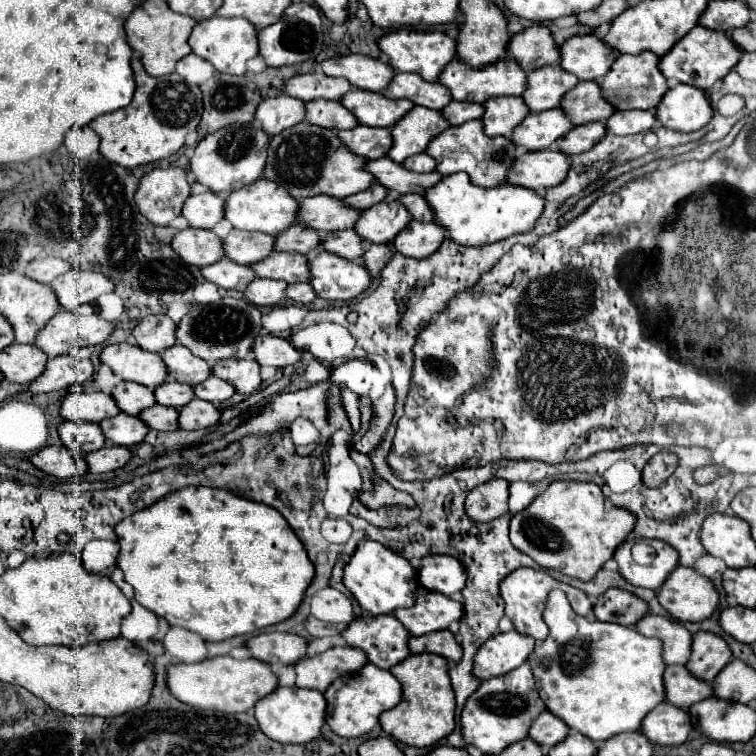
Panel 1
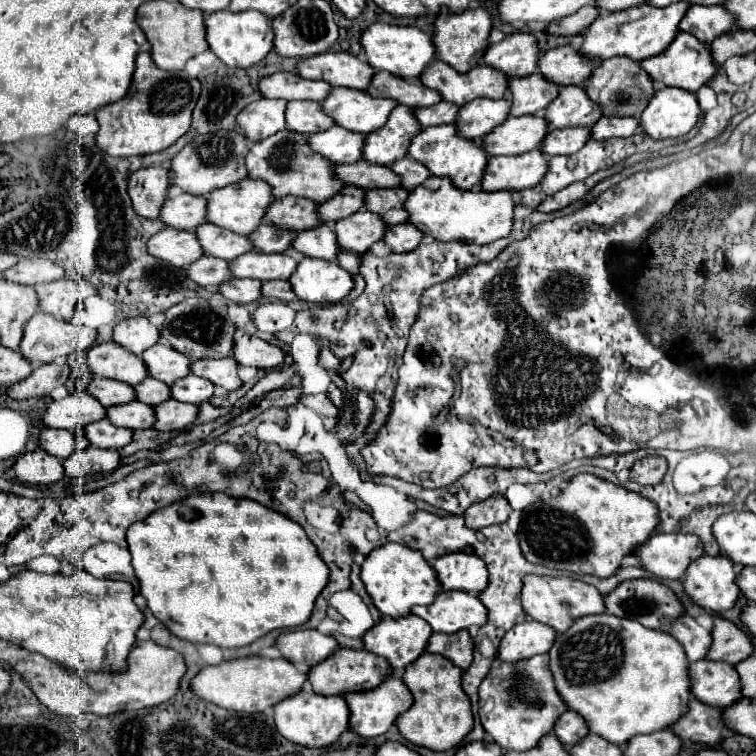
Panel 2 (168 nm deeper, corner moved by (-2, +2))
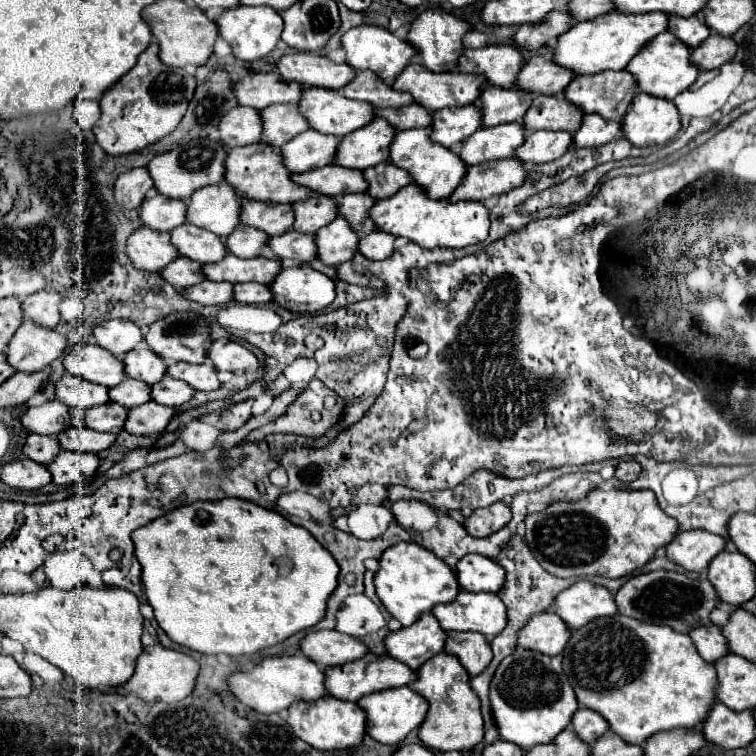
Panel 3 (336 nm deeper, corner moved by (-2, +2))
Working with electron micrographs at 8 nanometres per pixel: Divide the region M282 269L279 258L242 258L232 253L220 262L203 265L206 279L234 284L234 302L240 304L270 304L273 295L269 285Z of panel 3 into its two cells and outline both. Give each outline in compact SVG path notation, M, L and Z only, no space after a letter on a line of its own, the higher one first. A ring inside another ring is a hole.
M227 253L220 262L203 265L206 279L216 282L227 281L233 284L253 281L270 285L276 281L282 269L279 258L272 260L262 258L262 256L242 258L232 253Z
M260 282L234 284L234 302L240 304L270 304L273 301L269 285Z

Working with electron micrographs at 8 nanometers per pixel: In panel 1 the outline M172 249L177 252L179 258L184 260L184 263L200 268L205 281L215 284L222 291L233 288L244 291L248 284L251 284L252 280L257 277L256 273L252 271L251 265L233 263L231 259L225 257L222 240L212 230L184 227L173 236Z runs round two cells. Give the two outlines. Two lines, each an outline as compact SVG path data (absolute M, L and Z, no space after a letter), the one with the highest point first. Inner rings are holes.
M184 227L173 236L172 249L184 263L200 269L225 257L221 238L206 229Z
M227 257L217 260L216 264L201 268L201 275L205 281L215 284L222 291L233 288L244 291L248 284L251 284L252 280L257 277L251 265L233 263Z

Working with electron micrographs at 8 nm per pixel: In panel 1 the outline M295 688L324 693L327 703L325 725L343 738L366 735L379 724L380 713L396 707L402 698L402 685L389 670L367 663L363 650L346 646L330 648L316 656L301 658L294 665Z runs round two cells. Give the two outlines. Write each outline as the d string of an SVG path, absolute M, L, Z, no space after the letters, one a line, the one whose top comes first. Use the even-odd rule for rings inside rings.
M346 646L330 648L316 656L301 658L294 665L295 688L326 692L340 676L356 673L367 664L363 650Z
M367 663L356 673L340 676L324 692L327 703L325 725L343 738L366 735L379 724L380 713L396 707L402 698L402 685L389 670Z

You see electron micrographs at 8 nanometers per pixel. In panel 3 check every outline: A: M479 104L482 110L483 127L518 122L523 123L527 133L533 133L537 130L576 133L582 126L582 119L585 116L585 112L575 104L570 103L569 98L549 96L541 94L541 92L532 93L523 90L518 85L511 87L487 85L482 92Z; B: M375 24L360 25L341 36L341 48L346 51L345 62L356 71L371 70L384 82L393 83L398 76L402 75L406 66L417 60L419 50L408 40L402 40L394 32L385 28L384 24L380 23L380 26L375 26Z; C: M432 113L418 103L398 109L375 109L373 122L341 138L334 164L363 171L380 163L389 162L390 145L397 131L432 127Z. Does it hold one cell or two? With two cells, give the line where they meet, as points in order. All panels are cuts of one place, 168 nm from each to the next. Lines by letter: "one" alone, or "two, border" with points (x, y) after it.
A: two, border (533, 93), (531, 104), (523, 115), (523, 122)
B: one
C: two, border (375, 117), (384, 117), (397, 130)

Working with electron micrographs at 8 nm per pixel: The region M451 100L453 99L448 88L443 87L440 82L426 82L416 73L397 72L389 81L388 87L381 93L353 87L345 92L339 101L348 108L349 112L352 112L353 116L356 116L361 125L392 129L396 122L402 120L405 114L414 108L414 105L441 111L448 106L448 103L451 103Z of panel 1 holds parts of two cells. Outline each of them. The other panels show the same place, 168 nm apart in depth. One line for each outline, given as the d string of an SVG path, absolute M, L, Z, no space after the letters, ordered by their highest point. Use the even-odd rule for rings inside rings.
M395 73L381 94L388 99L411 100L417 107L433 108L433 111L443 110L453 100L448 88L440 82L426 82L416 73Z
M353 87L339 100L364 126L390 128L414 108L406 99L388 99L384 94Z

